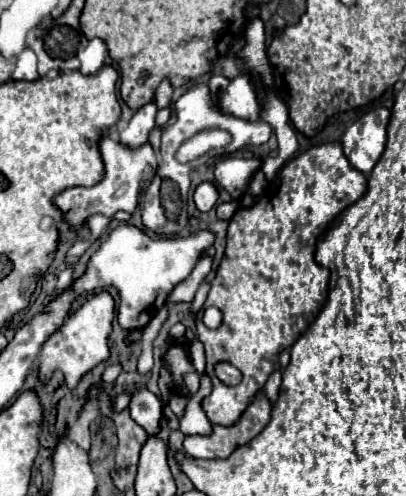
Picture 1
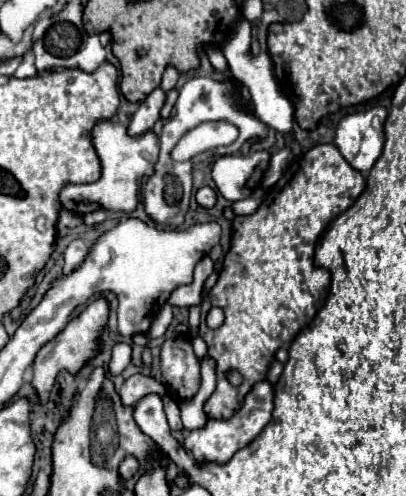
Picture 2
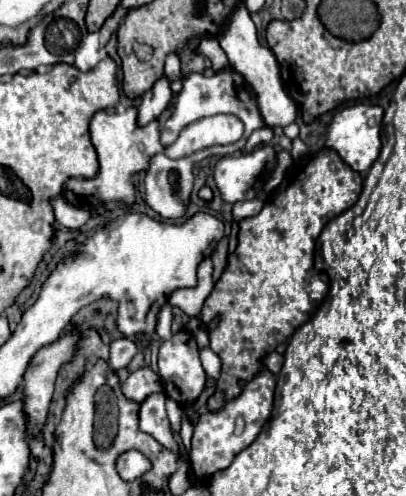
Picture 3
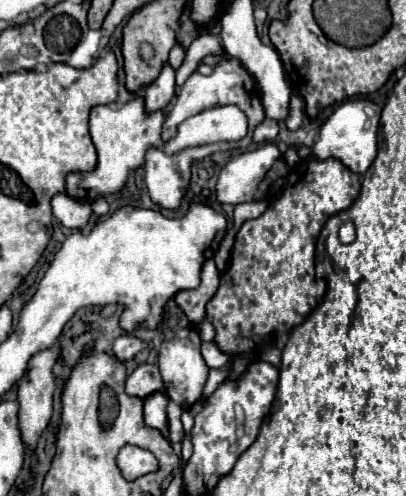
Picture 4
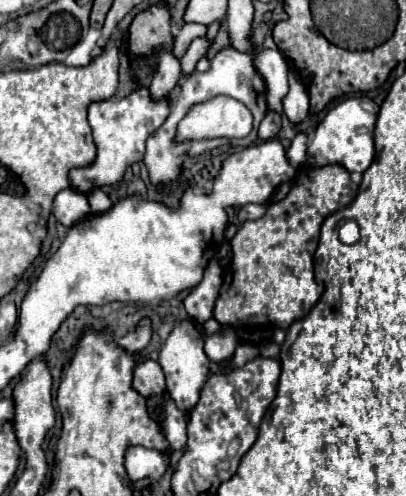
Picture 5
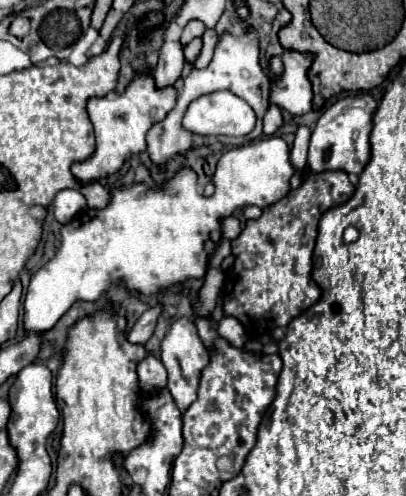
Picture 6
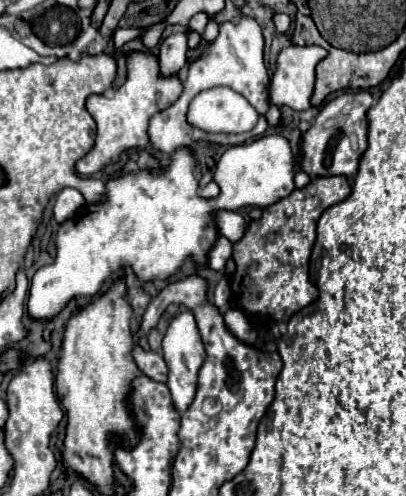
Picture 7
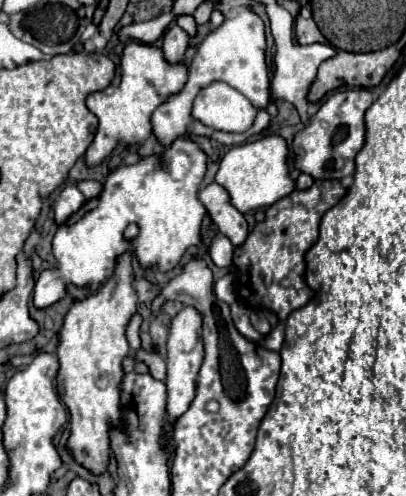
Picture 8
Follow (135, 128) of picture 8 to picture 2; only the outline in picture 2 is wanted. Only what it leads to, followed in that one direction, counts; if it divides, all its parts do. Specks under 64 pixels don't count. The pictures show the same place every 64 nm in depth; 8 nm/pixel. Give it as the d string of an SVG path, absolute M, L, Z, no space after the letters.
M104 120L94 126L92 132L94 148L102 162L102 176L92 184L68 184L60 192L60 204L64 210L84 216L98 208L112 212L134 212L138 204L138 180L140 176L152 176L154 164L158 160L158 140L152 130L140 138L130 138L126 134L126 124Z

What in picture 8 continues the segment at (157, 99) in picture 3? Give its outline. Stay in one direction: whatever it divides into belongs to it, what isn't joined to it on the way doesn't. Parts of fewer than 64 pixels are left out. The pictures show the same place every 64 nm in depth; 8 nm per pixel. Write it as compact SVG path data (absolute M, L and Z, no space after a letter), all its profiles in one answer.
M172 24L172 26L166 30L164 42L162 42L164 60L170 62L170 64L180 64L180 62L184 60L184 52L186 52L186 48L188 48L188 42L190 42L188 34L186 34L180 26Z

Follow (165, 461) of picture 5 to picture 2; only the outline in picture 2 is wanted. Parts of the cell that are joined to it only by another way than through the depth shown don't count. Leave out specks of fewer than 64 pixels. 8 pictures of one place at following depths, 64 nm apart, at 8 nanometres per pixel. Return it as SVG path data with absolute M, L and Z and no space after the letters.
M134 456L124 458L124 462L120 464L120 476L122 476L122 478L132 478L136 472L138 472L138 462L136 462L136 458L134 458Z

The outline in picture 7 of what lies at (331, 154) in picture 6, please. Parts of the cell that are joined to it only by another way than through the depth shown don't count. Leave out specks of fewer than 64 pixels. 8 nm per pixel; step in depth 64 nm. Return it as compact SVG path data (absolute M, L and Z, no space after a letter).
M358 90L350 94L336 96L330 100L302 138L302 170L310 176L352 176L358 172L362 154L368 148L368 120L366 112L374 104L370 92Z

